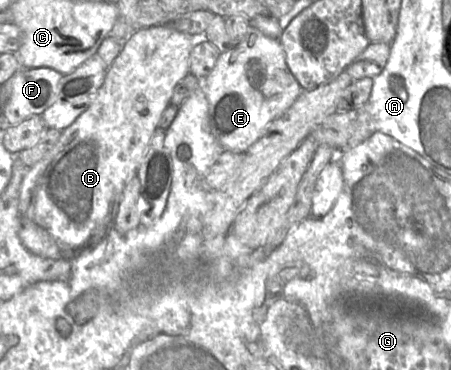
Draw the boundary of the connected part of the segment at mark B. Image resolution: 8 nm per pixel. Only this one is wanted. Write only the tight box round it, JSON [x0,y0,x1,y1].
[18,25,200,258]

